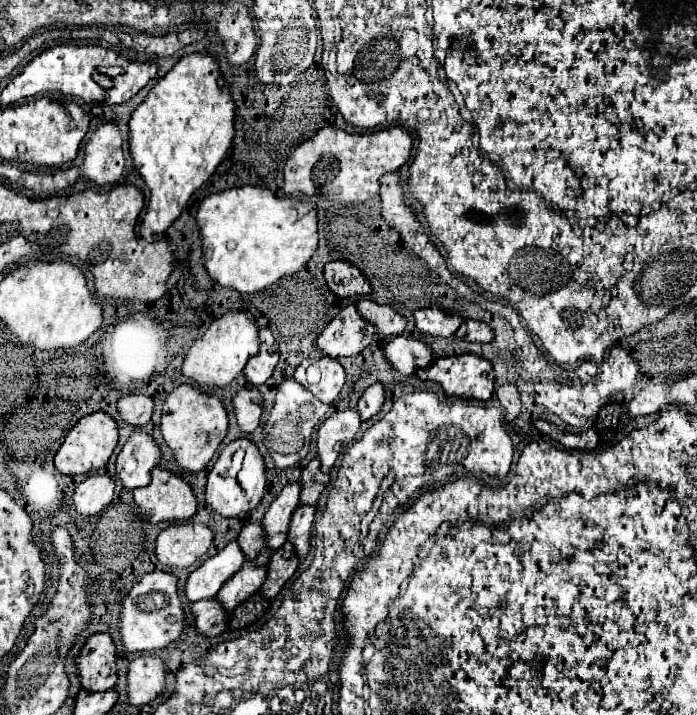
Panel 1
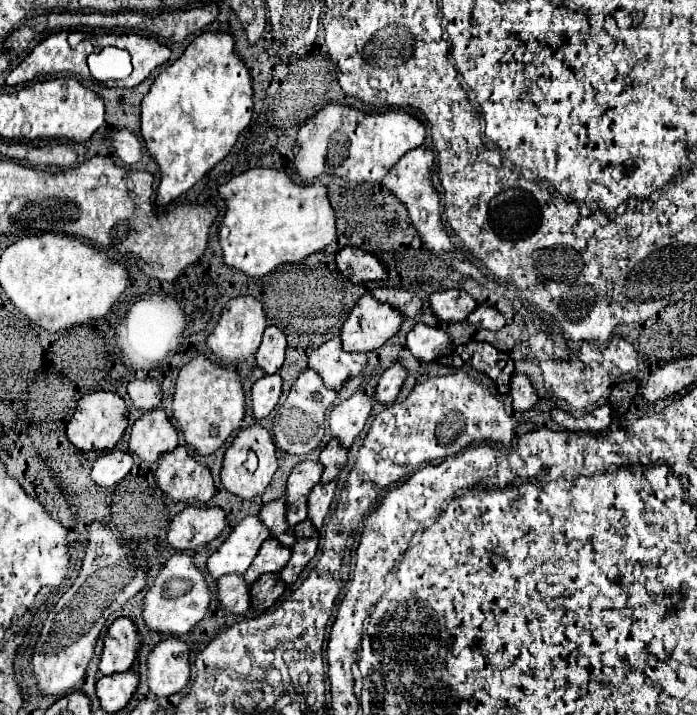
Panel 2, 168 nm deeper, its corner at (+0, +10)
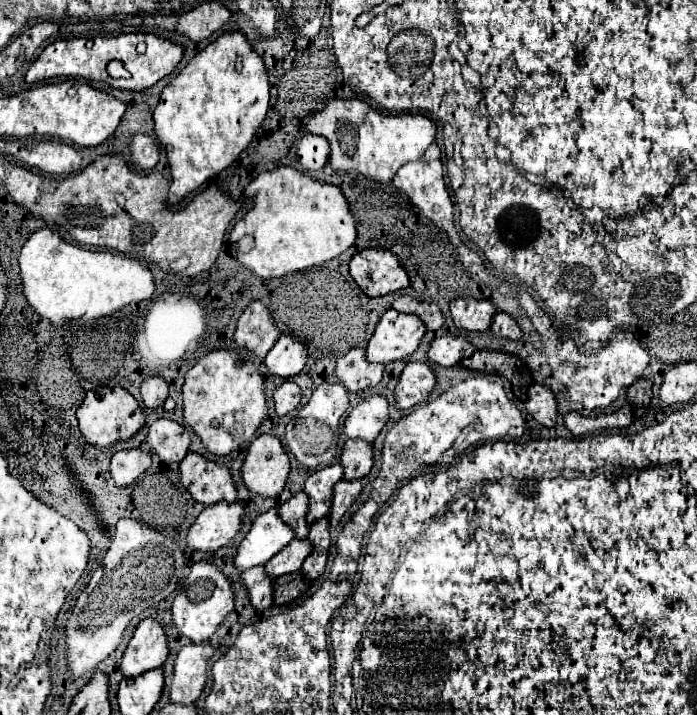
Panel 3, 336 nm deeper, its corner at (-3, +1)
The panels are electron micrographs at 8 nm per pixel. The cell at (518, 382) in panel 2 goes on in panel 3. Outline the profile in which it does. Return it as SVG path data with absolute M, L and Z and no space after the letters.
M533 385L529 389L529 399L525 403L527 413L545 427L555 427L557 423L557 399L549 387Z

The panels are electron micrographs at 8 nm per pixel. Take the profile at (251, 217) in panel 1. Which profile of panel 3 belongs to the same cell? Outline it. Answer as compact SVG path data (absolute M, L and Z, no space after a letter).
M277 167L261 173L249 183L245 195L253 201L253 207L231 229L231 243L237 243L243 235L255 237L255 249L239 253L237 259L261 279L283 277L291 271L321 265L339 257L357 239L355 219L341 189L321 183L293 167Z

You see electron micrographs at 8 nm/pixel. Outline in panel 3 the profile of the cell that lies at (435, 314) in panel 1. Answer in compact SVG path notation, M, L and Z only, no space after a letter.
M471 297L451 301L449 309L455 327L465 331L487 331L491 327L493 315L497 313L497 307L491 301L477 301Z

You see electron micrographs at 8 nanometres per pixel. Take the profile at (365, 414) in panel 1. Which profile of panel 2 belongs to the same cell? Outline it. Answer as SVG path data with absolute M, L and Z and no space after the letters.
M392 364L378 380L376 384L376 400L384 402L384 404L392 404L404 384L406 378L406 370L400 364Z

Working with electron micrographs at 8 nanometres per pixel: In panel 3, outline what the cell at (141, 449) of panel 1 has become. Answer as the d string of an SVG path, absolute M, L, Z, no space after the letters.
M157 419L151 423L147 433L147 445L151 451L167 463L179 463L189 451L191 435L189 431L171 419Z

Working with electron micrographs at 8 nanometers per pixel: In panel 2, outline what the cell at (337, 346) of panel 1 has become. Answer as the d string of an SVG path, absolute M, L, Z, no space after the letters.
M370 294L362 296L342 324L340 338L344 350L370 352L380 348L400 330L402 320L404 316L398 310L374 300Z

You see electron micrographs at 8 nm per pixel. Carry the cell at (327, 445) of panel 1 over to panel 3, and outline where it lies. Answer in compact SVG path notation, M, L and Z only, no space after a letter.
M375 393L349 413L345 421L345 435L351 439L361 437L373 443L387 421L389 421L389 403L385 397Z

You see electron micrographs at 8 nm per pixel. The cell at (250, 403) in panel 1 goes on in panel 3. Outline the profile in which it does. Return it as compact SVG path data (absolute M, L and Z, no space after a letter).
M287 381L283 385L279 385L273 393L275 397L275 409L277 409L277 415L287 415L291 413L299 403L301 403L301 389L297 387L297 383L293 381Z

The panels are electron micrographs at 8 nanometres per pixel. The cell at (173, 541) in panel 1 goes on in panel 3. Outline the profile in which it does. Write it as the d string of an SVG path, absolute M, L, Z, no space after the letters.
M215 503L205 507L195 519L187 533L187 545L191 551L217 551L227 545L241 529L243 523L243 503Z

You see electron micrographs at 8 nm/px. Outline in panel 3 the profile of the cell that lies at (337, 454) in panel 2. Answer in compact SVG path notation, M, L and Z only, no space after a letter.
M347 439L343 453L341 453L341 465L345 469L343 479L361 479L365 477L373 467L373 443L367 443L363 439Z

